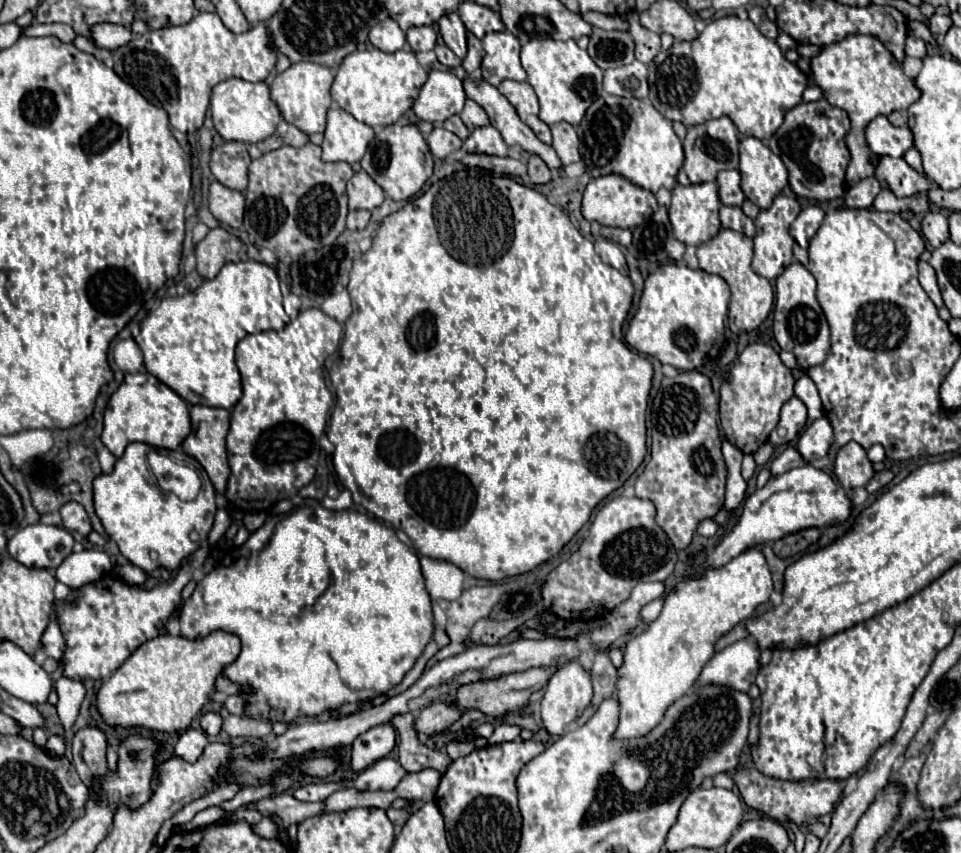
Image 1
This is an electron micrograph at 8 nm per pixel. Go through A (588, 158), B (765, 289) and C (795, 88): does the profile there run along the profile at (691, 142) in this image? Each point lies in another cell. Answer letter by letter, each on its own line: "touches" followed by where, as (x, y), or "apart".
A: touches (683, 153)
B: apart
C: touches (719, 117)

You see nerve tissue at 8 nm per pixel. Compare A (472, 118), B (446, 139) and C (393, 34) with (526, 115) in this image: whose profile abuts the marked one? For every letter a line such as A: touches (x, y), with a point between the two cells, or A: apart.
A: apart
B: apart
C: apart

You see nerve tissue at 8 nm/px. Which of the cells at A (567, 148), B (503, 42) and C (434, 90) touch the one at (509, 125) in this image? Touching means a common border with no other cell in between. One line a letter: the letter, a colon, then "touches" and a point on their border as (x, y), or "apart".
A: touches (557, 155)
B: touches (489, 83)
C: touches (463, 88)

